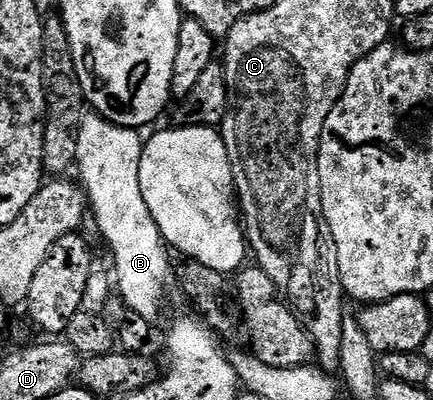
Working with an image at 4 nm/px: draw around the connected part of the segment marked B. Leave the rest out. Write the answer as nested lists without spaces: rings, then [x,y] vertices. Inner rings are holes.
[[[84,115],[77,131],[77,157],[75,168],[80,169],[79,184],[82,186],[90,206],[91,216],[96,216],[96,225],[108,243],[112,252],[112,261],[116,264],[114,285],[125,300],[131,312],[142,315],[142,319],[155,322],[160,308],[164,305],[164,292],[174,281],[174,269],[168,265],[169,246],[160,233],[158,223],[154,223],[154,215],[150,215],[150,207],[146,207],[146,199],[142,199],[142,183],[138,179],[138,171],[144,154],[144,141],[135,129],[127,129],[115,125],[99,115]]]

